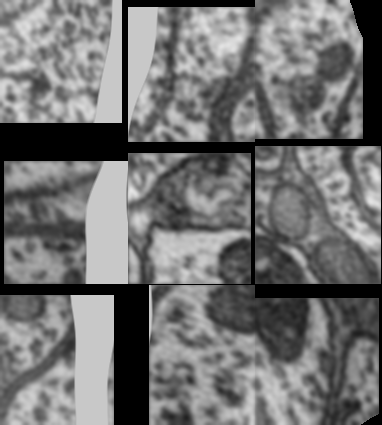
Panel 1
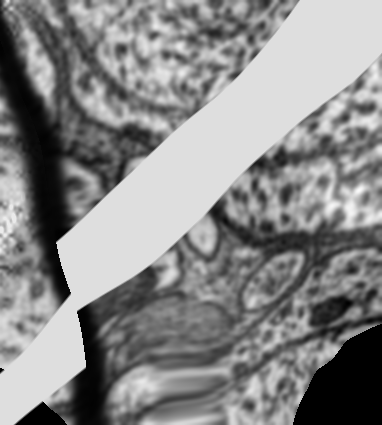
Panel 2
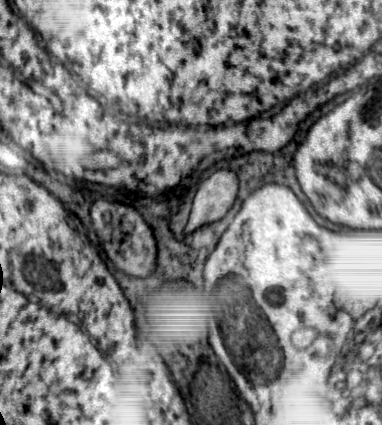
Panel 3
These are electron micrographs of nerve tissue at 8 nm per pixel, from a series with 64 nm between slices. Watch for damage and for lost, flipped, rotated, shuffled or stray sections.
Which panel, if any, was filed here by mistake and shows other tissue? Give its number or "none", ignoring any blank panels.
none

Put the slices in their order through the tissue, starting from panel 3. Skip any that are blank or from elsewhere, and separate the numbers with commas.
3, 2, 1

